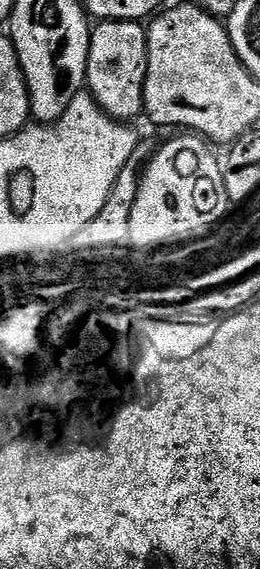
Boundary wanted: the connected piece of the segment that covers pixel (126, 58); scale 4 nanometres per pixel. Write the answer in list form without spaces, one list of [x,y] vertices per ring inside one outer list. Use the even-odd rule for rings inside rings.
[[[98,21],[89,35],[89,59],[85,80],[88,93],[114,120],[141,118],[145,108],[147,30],[141,22]]]

